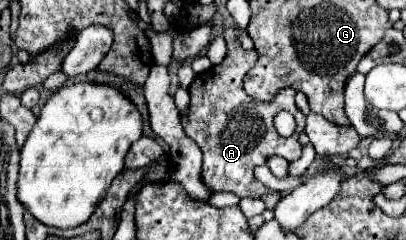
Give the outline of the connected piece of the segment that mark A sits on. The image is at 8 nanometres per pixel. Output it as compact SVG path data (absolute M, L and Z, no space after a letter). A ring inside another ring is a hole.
M235 28L225 30L227 40L227 56L219 66L211 66L209 70L197 74L193 84L189 86L191 104L189 114L181 116L183 130L187 136L191 136L197 146L203 152L203 184L213 192L233 192L239 198L259 198L265 202L267 210L273 210L277 200L281 198L281 192L269 190L259 180L255 180L253 170L255 166L261 166L267 162L269 156L283 156L289 162L295 162L301 158L301 144L299 144L299 132L305 128L305 116L295 106L295 90L285 88L275 96L271 104L259 104L255 100L247 100L247 94L243 92L243 76L255 66L257 52L247 52L241 48L239 38L235 36ZM287 110L295 116L297 130L293 136L283 138L275 130L273 118L277 112Z

